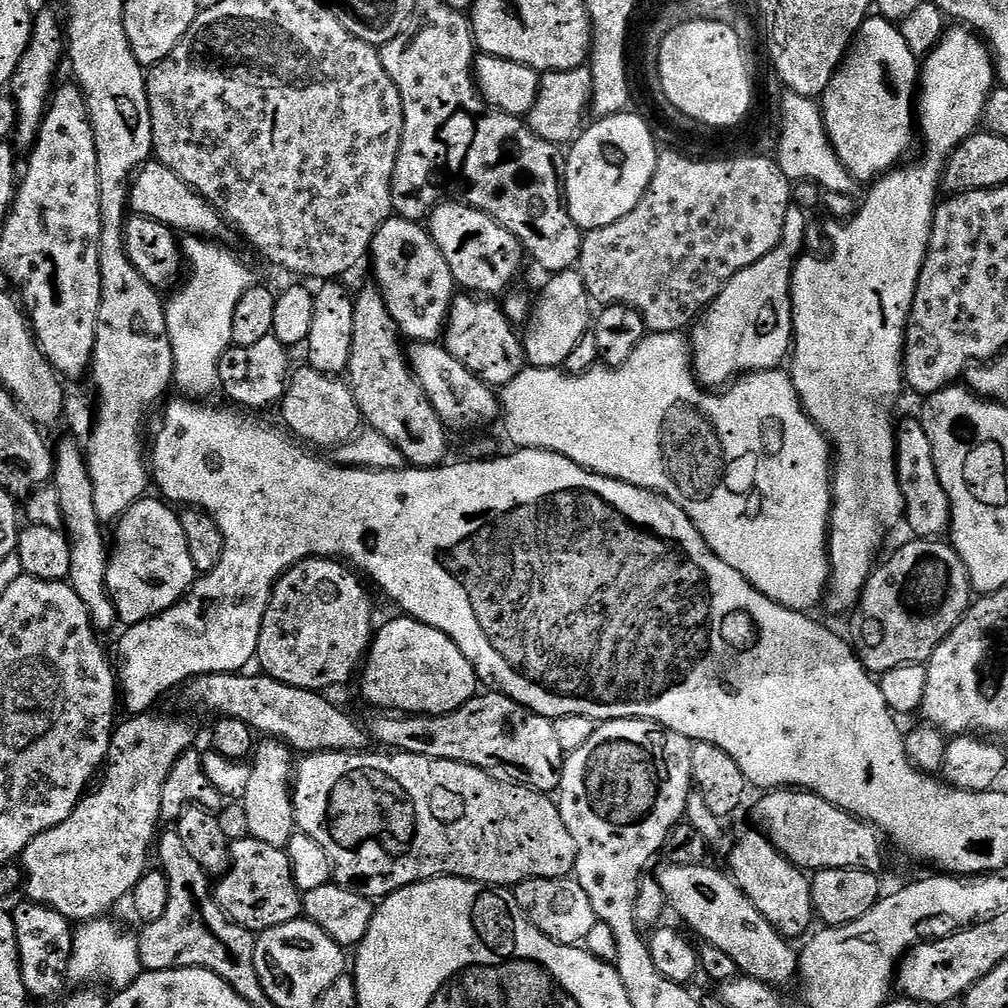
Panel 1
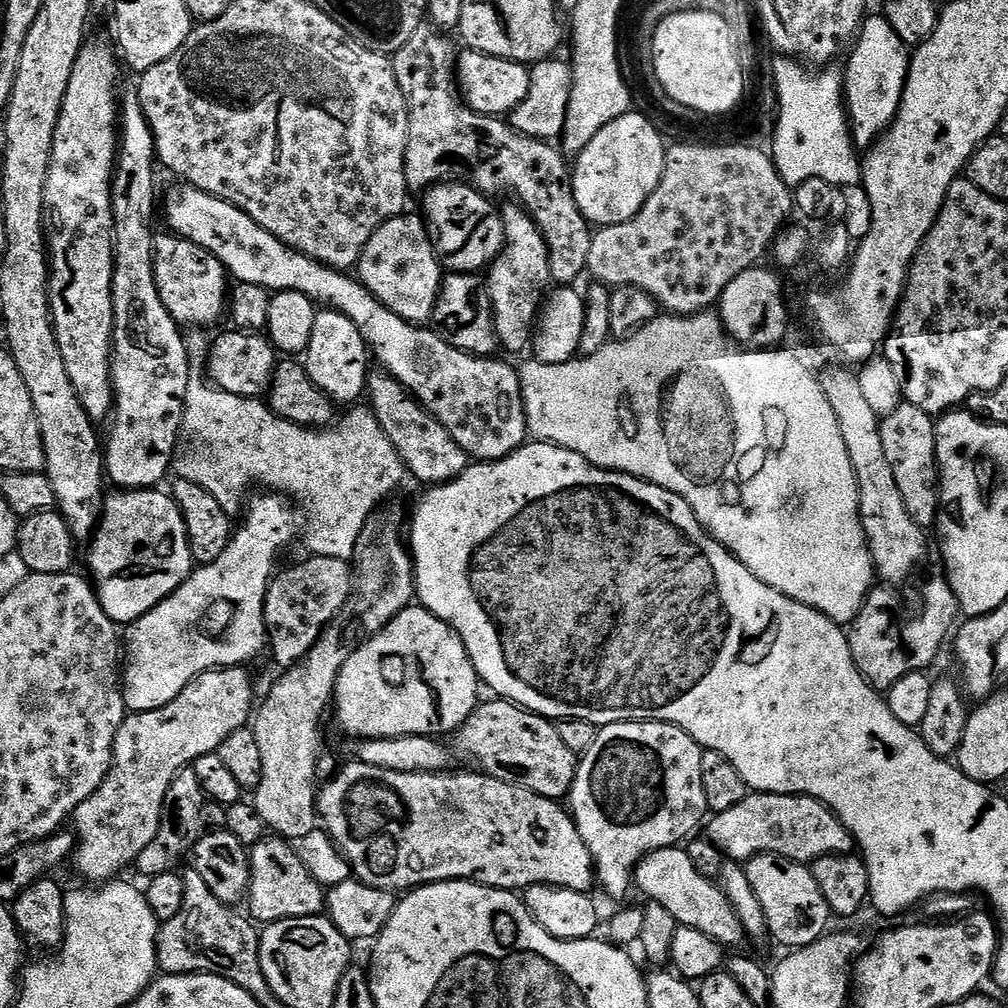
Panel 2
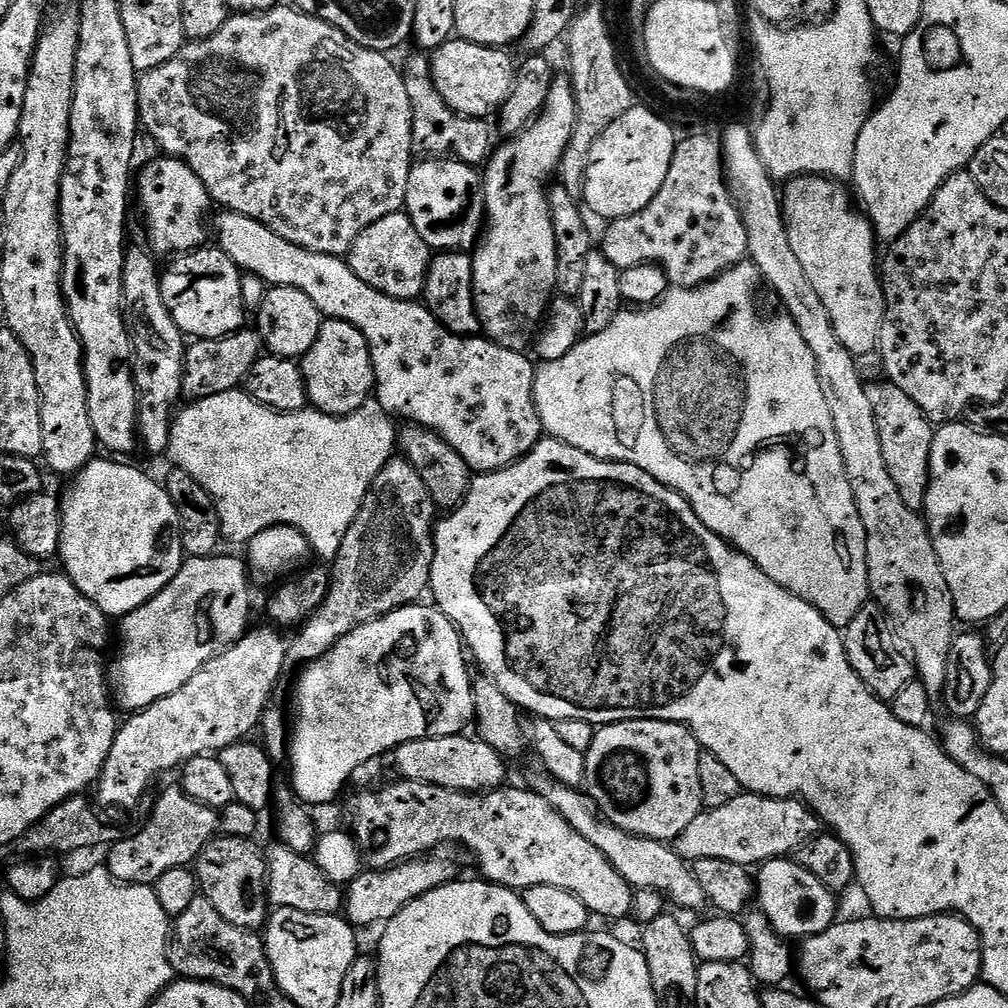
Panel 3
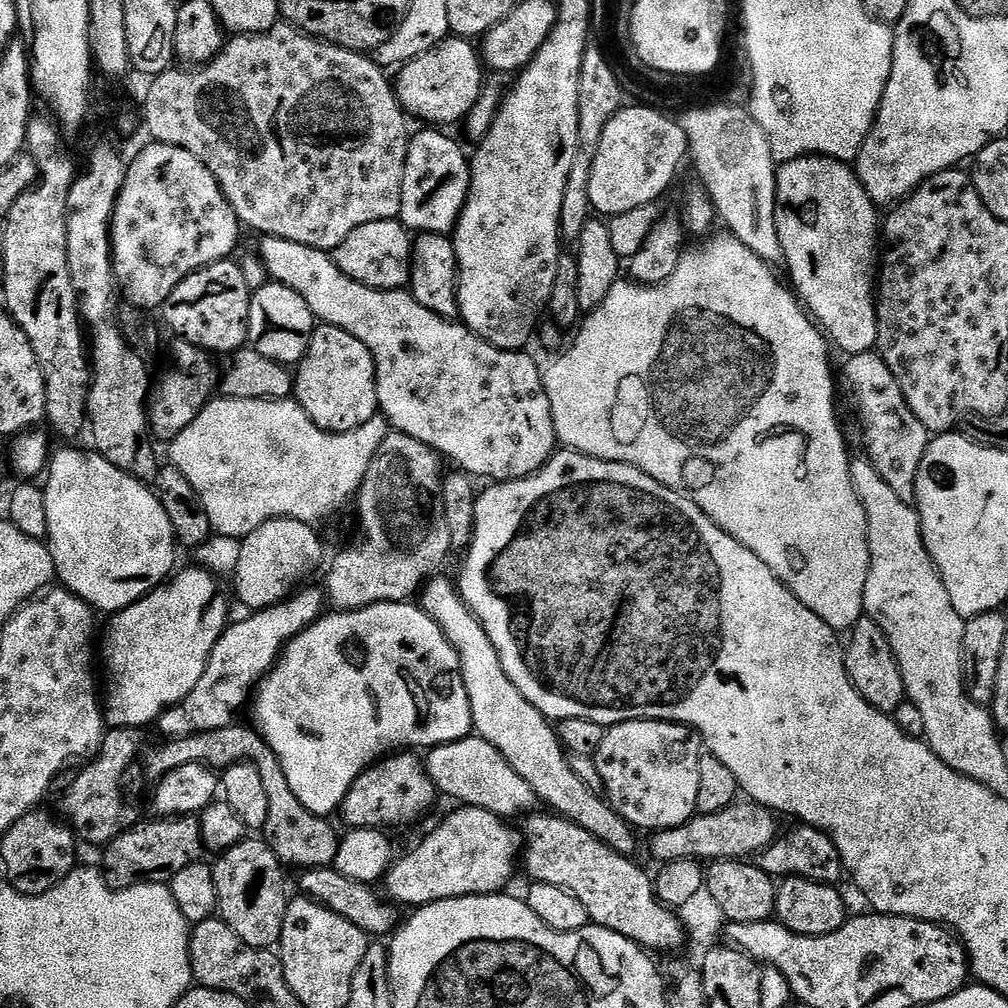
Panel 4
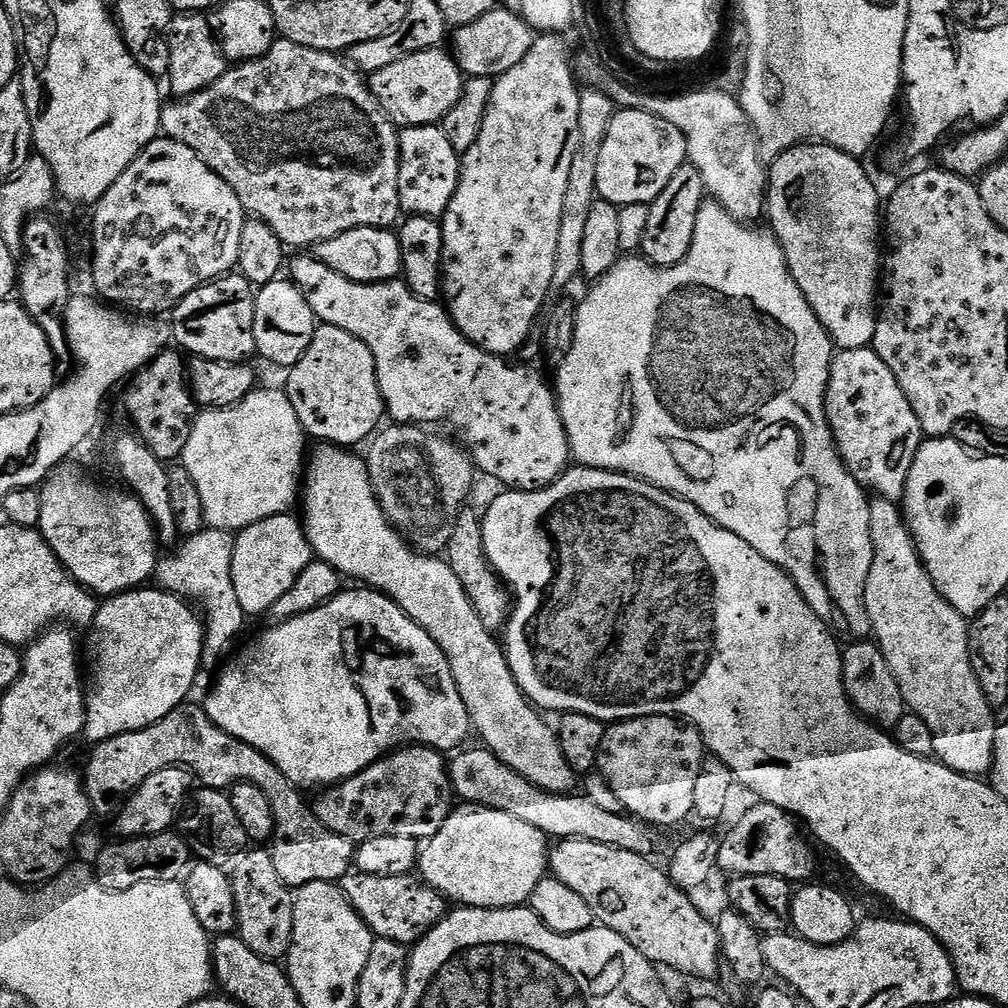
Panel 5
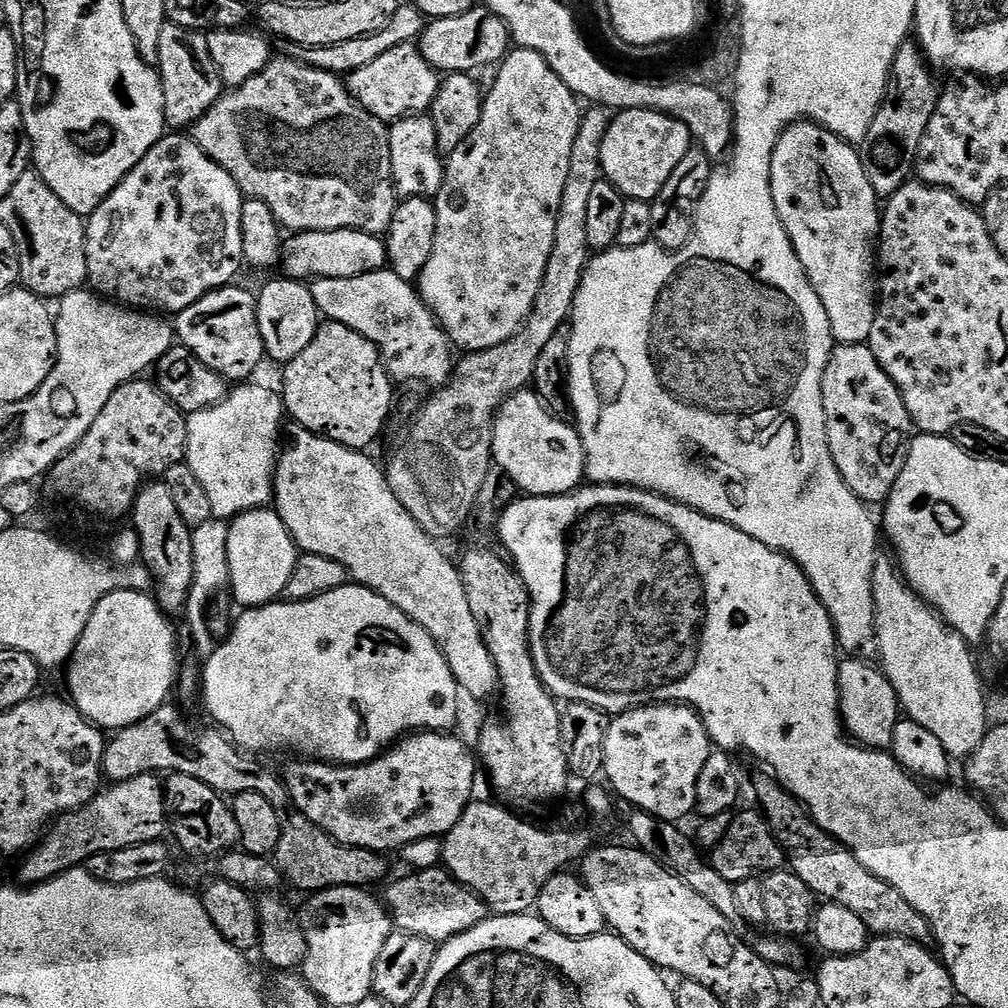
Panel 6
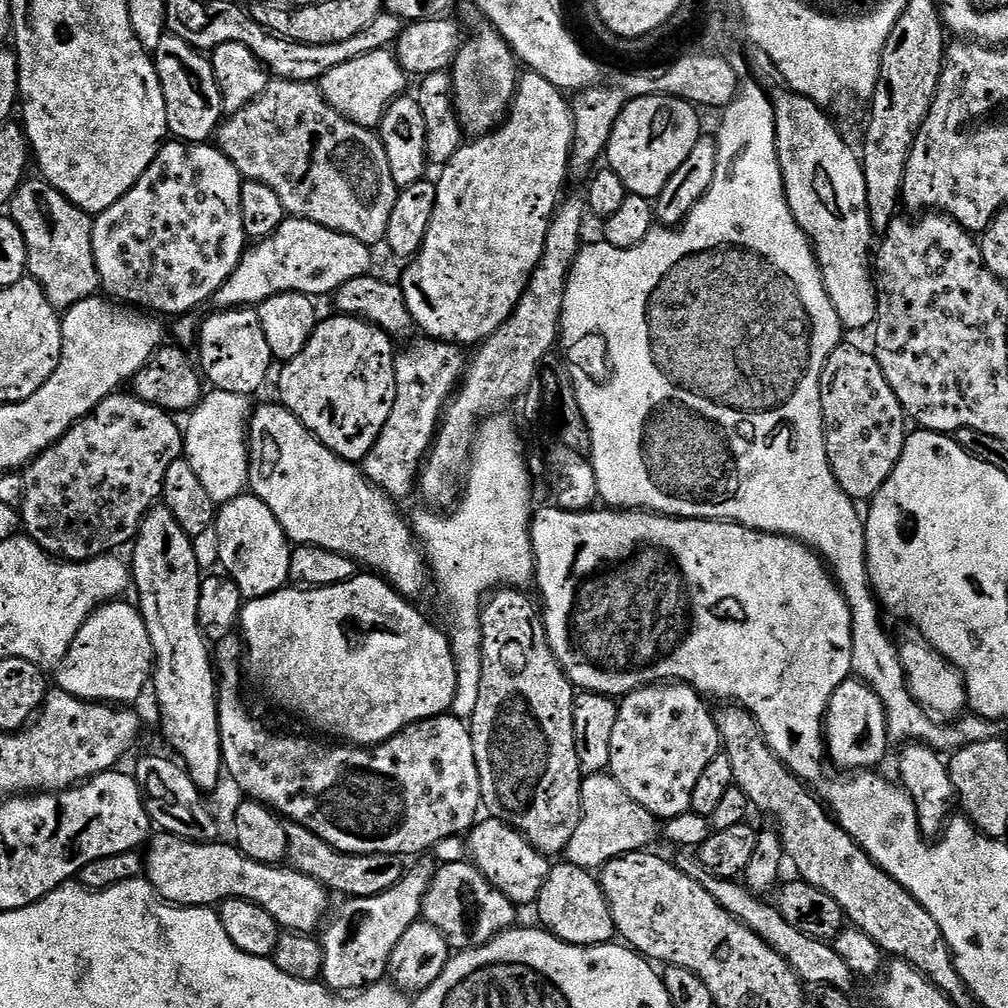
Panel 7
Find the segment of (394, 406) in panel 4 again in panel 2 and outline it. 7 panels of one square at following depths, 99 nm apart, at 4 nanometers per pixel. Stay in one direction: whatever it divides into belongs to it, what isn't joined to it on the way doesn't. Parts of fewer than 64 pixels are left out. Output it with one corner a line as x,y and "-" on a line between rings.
183,182
177,183
177,188
172,188
168,192
168,201
163,201
162,212
168,215
168,224
175,235
183,240
194,242
202,246
228,272
233,281
241,284
253,284
262,286
278,292
297,292
306,294
313,304
323,306
325,309
341,312
358,326
364,341
368,343
371,355
374,357
381,369
392,376
398,383
416,399
419,404
424,405
425,410
462,446
462,450
473,461
487,462
489,460
501,460
504,456
516,451
529,439
528,419
524,413
524,399
520,389
520,373
515,367
503,364
500,358
489,358
487,356
471,356
438,338
438,334
432,331
431,327
411,324
406,322
394,310
382,306
370,290
366,290
355,275
339,268
331,268
325,264
320,264
302,254
295,252
293,248
287,248
270,230
258,226
250,214
238,210
230,202
226,202
217,196
206,194
198,190
192,184

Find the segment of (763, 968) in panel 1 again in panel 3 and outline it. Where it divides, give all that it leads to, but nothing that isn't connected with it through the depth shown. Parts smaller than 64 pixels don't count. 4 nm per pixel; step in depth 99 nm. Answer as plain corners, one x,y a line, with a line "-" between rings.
547,774
539,775
530,783
531,791
546,798
553,810
560,812
564,821
574,830
578,830
578,834
582,834
582,838
586,838
590,846
602,850
610,866
614,866
614,870
618,870
618,874
622,874
622,878
632,885
633,889
658,892
671,903
673,900
680,908
705,907
702,886
698,886
698,878
692,872
689,861
683,860
675,847
662,840
632,836
626,830
614,826
605,816
601,816
596,804
583,791
567,788
565,784
558,783

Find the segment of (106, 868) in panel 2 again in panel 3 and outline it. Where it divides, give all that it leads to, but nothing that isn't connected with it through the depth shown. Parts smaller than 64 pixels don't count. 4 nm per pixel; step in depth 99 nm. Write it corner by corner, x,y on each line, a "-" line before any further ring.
275,627
256,628
245,632
238,643
232,645
221,654
215,656
182,690
154,702
144,711
129,715
128,721
121,723
116,729
114,746
110,746
108,760
100,772
98,789
100,800
106,807
132,808
144,796
144,791
152,784
155,776
168,772
171,768
179,769
188,760
205,754
218,754
226,746
247,740
259,729
260,719
265,708
269,707
272,691
280,680
284,668
289,667
288,645
284,640
285,633

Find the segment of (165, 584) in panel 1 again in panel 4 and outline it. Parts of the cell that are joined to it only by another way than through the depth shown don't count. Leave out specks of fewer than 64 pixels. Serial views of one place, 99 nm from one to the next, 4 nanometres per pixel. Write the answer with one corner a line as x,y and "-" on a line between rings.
76,446
53,451
46,469
48,481
42,484
48,527
46,543
54,558
59,583
97,613
115,614
147,596
173,575
178,553
174,526
170,526
159,495
145,481
118,470
100,452
83,452
72,447

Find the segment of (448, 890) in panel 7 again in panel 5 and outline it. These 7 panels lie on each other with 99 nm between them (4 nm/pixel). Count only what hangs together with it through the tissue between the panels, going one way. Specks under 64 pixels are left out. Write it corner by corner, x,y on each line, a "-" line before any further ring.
355,870
339,880
344,897
366,922
377,940
389,940
405,946
415,946
446,915
446,898
420,879
419,875
379,876

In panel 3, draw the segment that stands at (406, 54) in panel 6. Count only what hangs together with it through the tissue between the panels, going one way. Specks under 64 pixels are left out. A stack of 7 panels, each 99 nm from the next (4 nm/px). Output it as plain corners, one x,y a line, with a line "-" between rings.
453,38
431,53
432,81
442,94
446,106
459,116
475,120
492,118
510,98
515,86
518,64
512,61
511,51
502,48
487,48
469,40

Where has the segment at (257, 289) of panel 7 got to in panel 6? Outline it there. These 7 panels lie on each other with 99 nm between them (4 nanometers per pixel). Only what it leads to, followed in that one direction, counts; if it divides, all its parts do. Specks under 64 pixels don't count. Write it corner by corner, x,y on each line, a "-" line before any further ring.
354,230
297,232
287,237
282,248
283,275
301,282
326,278
354,278
367,272
381,271
387,262
388,246
381,237

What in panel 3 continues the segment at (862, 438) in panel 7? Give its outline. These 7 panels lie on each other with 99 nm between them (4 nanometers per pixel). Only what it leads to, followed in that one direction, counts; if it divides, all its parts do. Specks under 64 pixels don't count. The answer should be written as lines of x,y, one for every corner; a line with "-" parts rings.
890,382
884,384
868,384
870,406
874,406
874,419
878,422
878,439
882,442
882,458
886,458
886,470
890,470
890,478
894,478
894,486
898,486
898,494
902,494
902,502
910,506
912,512
924,512
927,502
928,475
930,474
930,450
934,426
914,406
913,400
898,386

